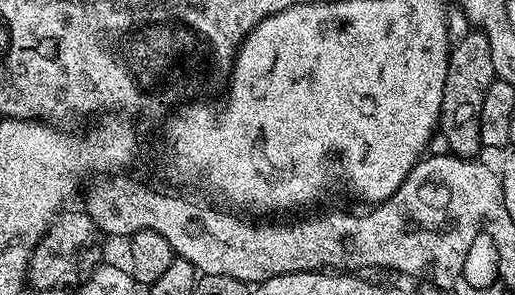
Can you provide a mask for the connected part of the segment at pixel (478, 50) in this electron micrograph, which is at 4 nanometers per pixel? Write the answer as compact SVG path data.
M470 31L451 46L451 58L445 75L445 95L441 95L438 132L443 133L447 145L456 157L475 159L480 156L481 143L481 107L485 95L496 80L493 71L493 58L489 55L489 39L478 31Z

